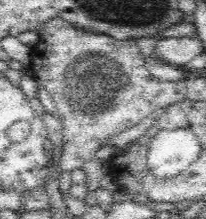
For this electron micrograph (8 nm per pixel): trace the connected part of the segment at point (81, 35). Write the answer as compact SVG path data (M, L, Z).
M51 18L48 22L44 23L40 40L34 45L34 49L31 51L31 62L28 70L30 71L30 74L37 79L37 82L49 92L56 107L57 114L63 122L63 153L57 164L57 170L62 171L81 169L86 162L90 162L90 160L96 158L96 152L103 146L106 146L107 140L118 136L121 132L136 126L136 124L140 124L140 122L142 122L146 116L150 116L156 108L169 106L186 99L187 93L185 87L186 83L184 83L184 81L180 81L179 83L162 82L150 74L148 68L145 67L144 56L140 53L140 48L135 40L116 40L106 34L92 35L73 27L69 22L66 22L66 20L62 20L62 18Z

